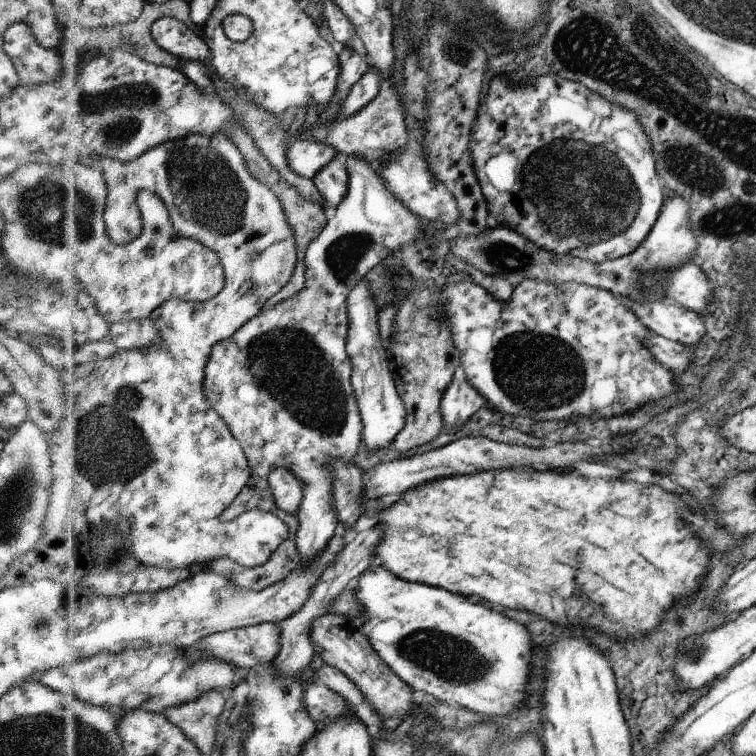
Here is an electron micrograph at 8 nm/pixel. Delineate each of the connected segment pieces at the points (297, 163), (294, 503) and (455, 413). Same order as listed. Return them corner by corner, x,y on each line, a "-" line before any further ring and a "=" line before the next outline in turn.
301,138
291,143
286,156
291,170
313,179
324,166
328,166
338,157
339,153
330,145
311,138
=
282,467
276,468
269,480
276,504
294,516
300,514
306,496
306,484
292,470
=
458,374
448,384
440,400
443,423
448,430
457,426
472,426
470,420
482,406
485,406
485,400
463,375

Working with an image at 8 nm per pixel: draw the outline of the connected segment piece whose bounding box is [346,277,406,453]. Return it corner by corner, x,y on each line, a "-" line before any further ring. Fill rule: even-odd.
365,277
360,278
350,290
349,298
346,298
346,310
350,317
348,354
354,358
354,390
358,390
358,406
362,406
361,420
366,422
366,434
362,434
362,438
368,451
373,453
375,449
390,446
402,432
406,420
405,402
393,378
391,360
379,331
379,311
374,298
370,296
370,286

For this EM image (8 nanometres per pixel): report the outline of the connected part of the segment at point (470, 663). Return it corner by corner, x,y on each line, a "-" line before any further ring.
370,566
364,574
357,578
357,582
358,584
354,586
354,596
356,596
358,604
364,610
364,624
360,628
362,634
366,635
374,650
378,655
381,655
382,660
398,675
398,678
402,678
406,683
409,683
414,691
422,690
430,694
430,696
434,696
435,700
439,702
448,703
450,706
462,707
475,713
484,714
490,718
496,718
496,716
510,717
512,716
510,712
514,712
514,708
518,708
518,704
522,704
522,700
526,698
524,690
526,690
526,680
528,680
528,672
530,672
528,670
530,638
528,638
528,632
526,632
526,628
522,624
512,622
508,616
498,613
492,608
481,607
475,600
464,594
456,594
456,592
444,590
442,587
398,578
396,574
392,574
390,570
386,570
383,566

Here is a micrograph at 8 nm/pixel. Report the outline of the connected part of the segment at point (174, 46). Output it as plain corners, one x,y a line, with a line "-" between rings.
162,17
152,26
152,36
170,54
175,54
184,62
212,62
212,48
205,36
196,34
185,21
173,17

